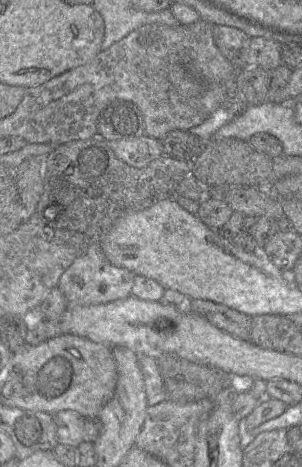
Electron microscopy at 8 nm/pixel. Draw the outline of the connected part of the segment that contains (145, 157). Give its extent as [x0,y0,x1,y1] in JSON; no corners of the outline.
[107,135,164,168]

